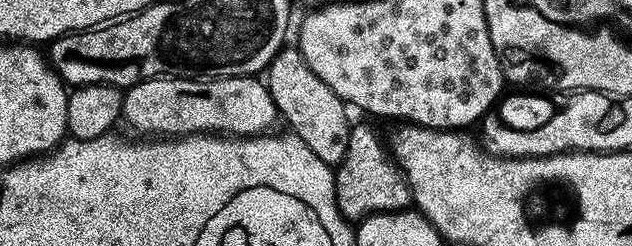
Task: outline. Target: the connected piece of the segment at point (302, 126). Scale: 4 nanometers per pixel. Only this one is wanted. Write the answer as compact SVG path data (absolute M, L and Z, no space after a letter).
M287 47L276 54L265 73L265 82L275 107L284 121L286 119L289 123L292 134L298 136L317 157L328 161L345 157L351 132L347 123L347 105L305 65L298 50Z

